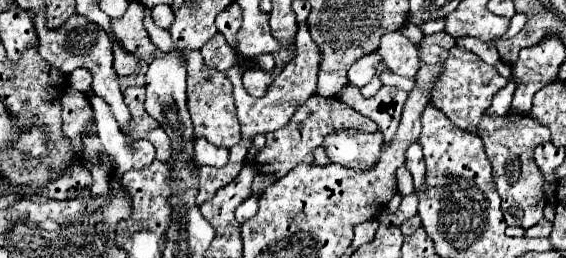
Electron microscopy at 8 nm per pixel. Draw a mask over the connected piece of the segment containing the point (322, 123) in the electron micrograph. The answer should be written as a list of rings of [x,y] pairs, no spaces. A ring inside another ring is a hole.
[[[312,95],[304,105],[300,105],[300,109],[292,115],[292,121],[288,121],[288,125],[284,125],[284,129],[276,129],[276,131],[266,135],[266,145],[260,151],[260,155],[256,157],[258,171],[260,173],[274,173],[280,179],[298,163],[312,163],[314,161],[312,151],[318,145],[322,145],[322,139],[326,135],[340,131],[340,129],[360,129],[364,133],[376,133],[378,131],[378,127],[372,119],[356,113],[352,107],[344,105],[336,97]]]

